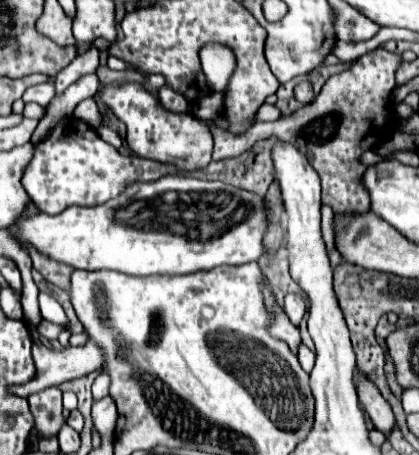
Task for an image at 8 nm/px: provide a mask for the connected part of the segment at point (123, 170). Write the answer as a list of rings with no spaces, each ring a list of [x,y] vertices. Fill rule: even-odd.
[[[66,118],[34,146],[34,156],[24,170],[22,186],[42,212],[60,214],[68,206],[100,206],[118,198],[124,188],[134,182],[154,182],[168,174],[180,176],[182,170],[174,164],[122,156],[114,146],[104,142],[92,126],[76,118]]]

